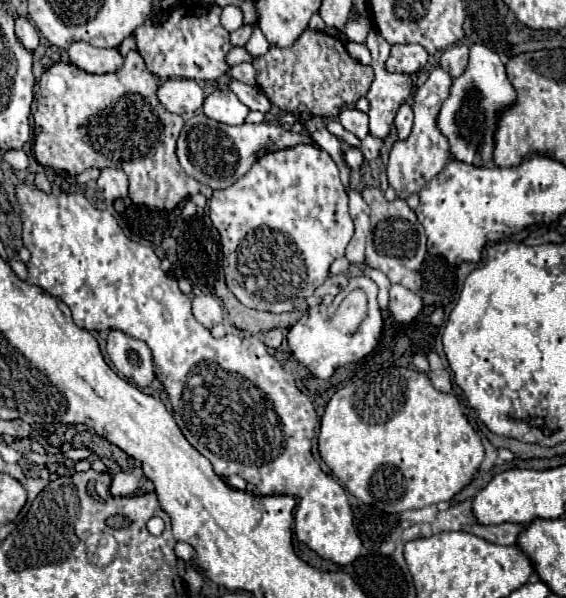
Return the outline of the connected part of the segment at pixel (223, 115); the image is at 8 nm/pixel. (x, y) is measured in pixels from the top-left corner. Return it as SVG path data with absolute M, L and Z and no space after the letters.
M231 90L211 92L203 102L203 110L209 118L223 124L243 124L249 114L249 108Z

